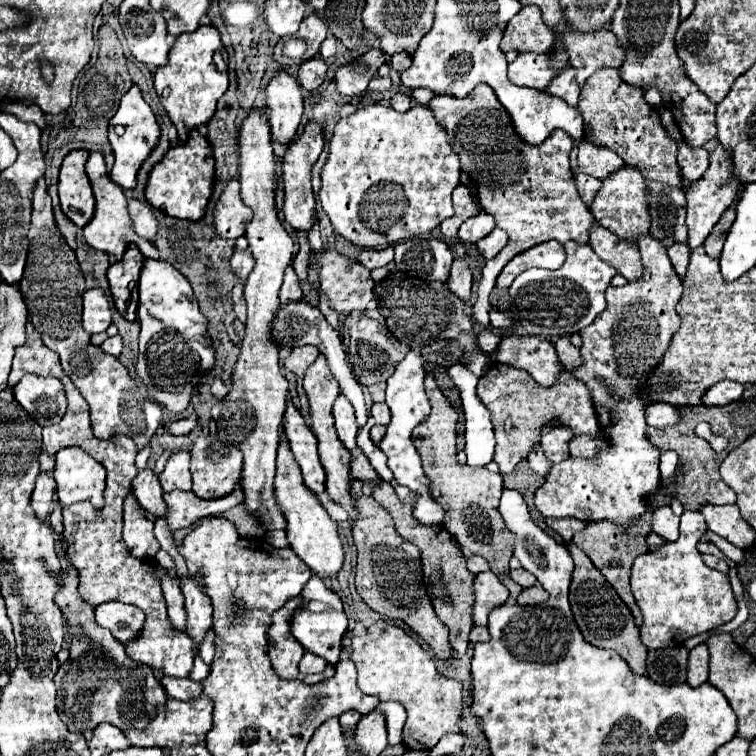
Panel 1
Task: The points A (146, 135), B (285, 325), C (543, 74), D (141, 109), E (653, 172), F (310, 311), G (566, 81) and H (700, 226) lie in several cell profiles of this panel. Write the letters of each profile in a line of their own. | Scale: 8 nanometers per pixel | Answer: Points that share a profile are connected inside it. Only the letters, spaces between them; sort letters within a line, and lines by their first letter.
A D
B F
C
E
G
H

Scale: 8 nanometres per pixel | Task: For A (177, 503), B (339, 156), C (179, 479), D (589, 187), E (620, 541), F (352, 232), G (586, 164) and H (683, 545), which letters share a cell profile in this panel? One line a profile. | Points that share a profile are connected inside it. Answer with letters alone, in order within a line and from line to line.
A
B F
C
D
E
G
H

